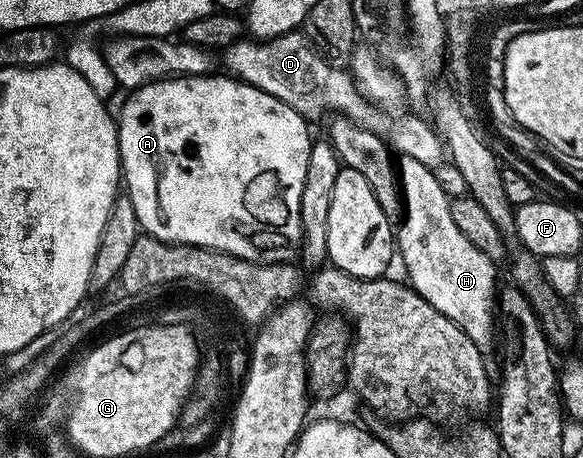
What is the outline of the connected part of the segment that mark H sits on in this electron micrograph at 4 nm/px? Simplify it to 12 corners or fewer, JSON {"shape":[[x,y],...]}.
{"shape":[[398,163],[407,282],[482,349],[497,264],[466,241],[433,168]]}

